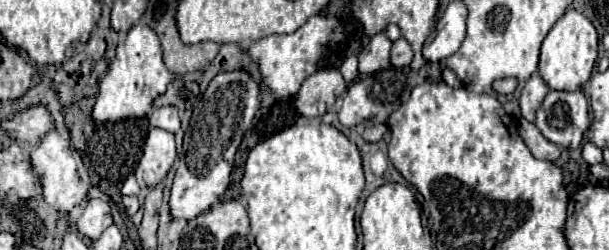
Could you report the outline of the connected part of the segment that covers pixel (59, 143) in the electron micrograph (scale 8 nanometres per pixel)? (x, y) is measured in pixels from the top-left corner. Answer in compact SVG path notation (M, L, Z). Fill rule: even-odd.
M51 131L31 153L31 161L37 169L37 173L43 179L43 197L45 201L57 209L61 215L71 213L73 207L77 207L79 203L83 203L87 199L87 193L91 189L91 179L89 171L85 167L79 153L75 149L71 149L69 141L63 139L57 131Z

